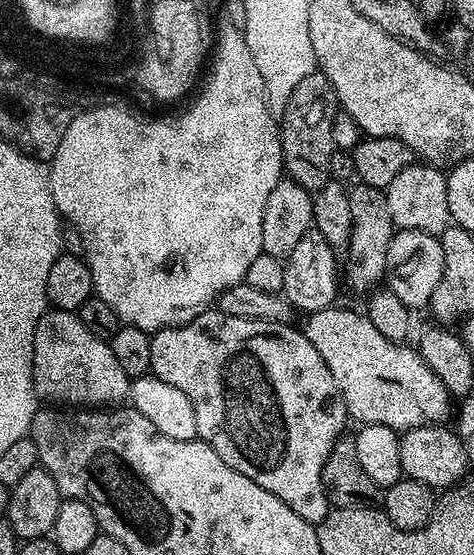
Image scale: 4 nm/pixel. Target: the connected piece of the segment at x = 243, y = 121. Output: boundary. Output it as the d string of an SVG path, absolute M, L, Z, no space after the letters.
M226 22L218 30L218 47L214 50L214 63L210 66L210 79L206 87L198 94L198 99L183 114L175 118L145 118L142 114L133 114L122 106L105 104L102 107L90 106L83 114L75 113L61 131L60 144L53 151L54 159L49 159L50 191L54 206L59 215L69 225L80 232L82 254L86 266L92 272L94 294L114 309L116 316L127 326L135 326L147 332L163 330L169 326L183 326L198 314L211 309L225 290L232 289L245 279L252 260L262 253L262 225L264 224L264 204L272 188L282 181L284 167L282 164L282 135L276 115L266 103L264 84L252 52L248 52L245 33L232 23Z

